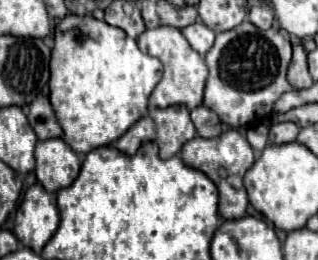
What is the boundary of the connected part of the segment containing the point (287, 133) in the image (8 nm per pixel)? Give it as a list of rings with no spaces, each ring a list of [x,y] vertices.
[[[275,123],[269,129],[269,143],[271,145],[285,145],[285,143],[293,143],[299,135],[299,125],[295,123]]]

